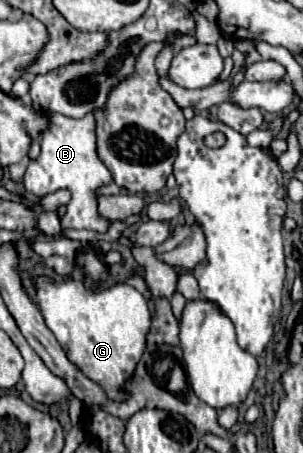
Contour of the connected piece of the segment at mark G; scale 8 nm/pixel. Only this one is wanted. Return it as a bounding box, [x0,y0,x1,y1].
[36,276,150,400]

